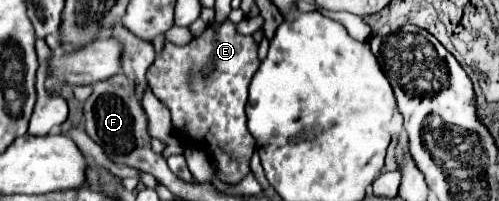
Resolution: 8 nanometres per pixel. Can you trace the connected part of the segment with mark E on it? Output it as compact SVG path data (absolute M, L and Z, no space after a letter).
M224 20L222 24L210 24L186 46L164 40L162 50L146 72L152 92L170 110L174 132L186 144L198 146L216 164L218 180L226 184L238 184L250 174L250 158L256 142L248 134L244 106L248 84L258 66L258 42L252 36L240 34L230 20Z

